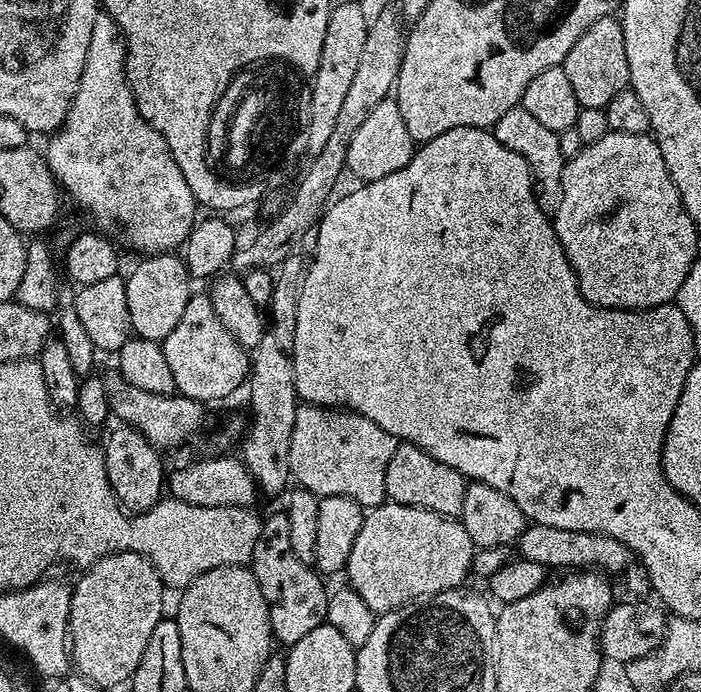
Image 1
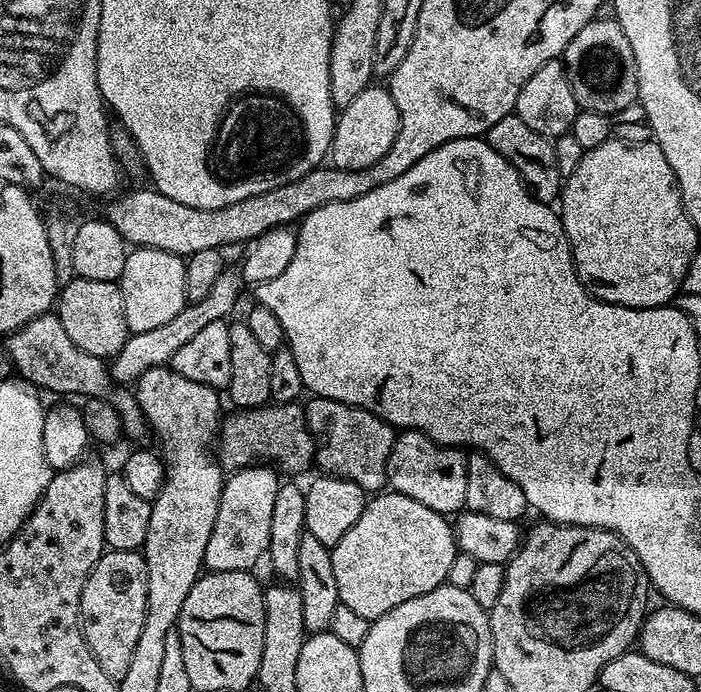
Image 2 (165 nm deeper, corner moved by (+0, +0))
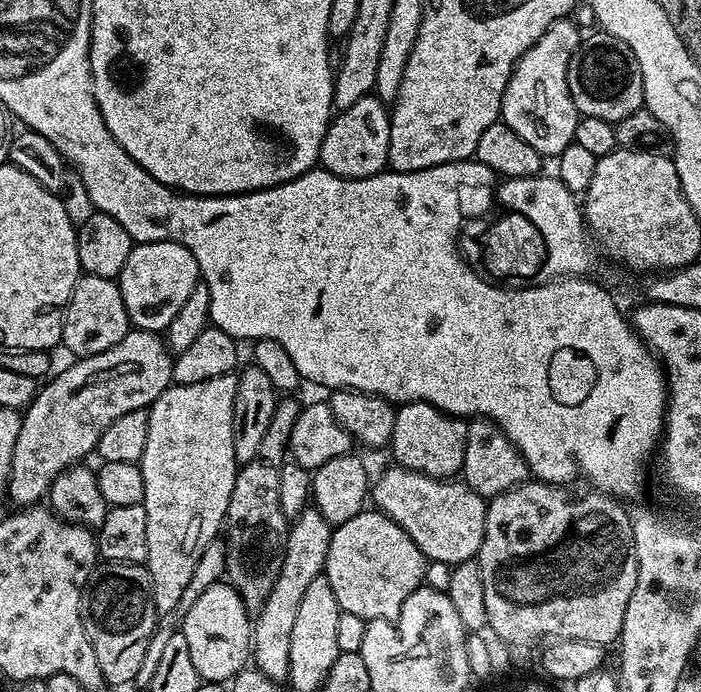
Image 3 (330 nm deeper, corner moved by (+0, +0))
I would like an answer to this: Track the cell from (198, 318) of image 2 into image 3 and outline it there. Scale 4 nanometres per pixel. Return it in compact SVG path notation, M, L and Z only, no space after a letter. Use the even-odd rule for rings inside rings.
M130 330L118 346L110 346L110 350L102 350L102 354L73 359L69 368L62 369L60 373L57 371L47 381L49 384L45 388L43 385L31 404L23 409L18 439L14 441L14 458L10 458L7 499L12 499L16 506L39 505L47 497L57 474L97 451L103 431L109 429L112 422L130 411L151 408L152 403L172 384L172 361L163 335Z

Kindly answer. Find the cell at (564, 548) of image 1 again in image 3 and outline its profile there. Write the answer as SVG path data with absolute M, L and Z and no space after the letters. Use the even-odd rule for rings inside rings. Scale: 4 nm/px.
M391 466L380 477L375 477L370 488L370 500L379 511L388 515L410 538L425 560L446 562L453 566L478 555L484 537L487 503L483 496L474 494L460 478L439 480L418 474L409 468Z

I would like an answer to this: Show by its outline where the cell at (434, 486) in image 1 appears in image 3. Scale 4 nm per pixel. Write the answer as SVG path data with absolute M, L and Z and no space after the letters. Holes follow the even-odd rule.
M410 402L396 408L394 434L390 441L392 456L397 465L409 468L418 474L433 476L439 480L455 477L460 472L462 458L466 458L466 434L468 420L451 416L430 402Z

